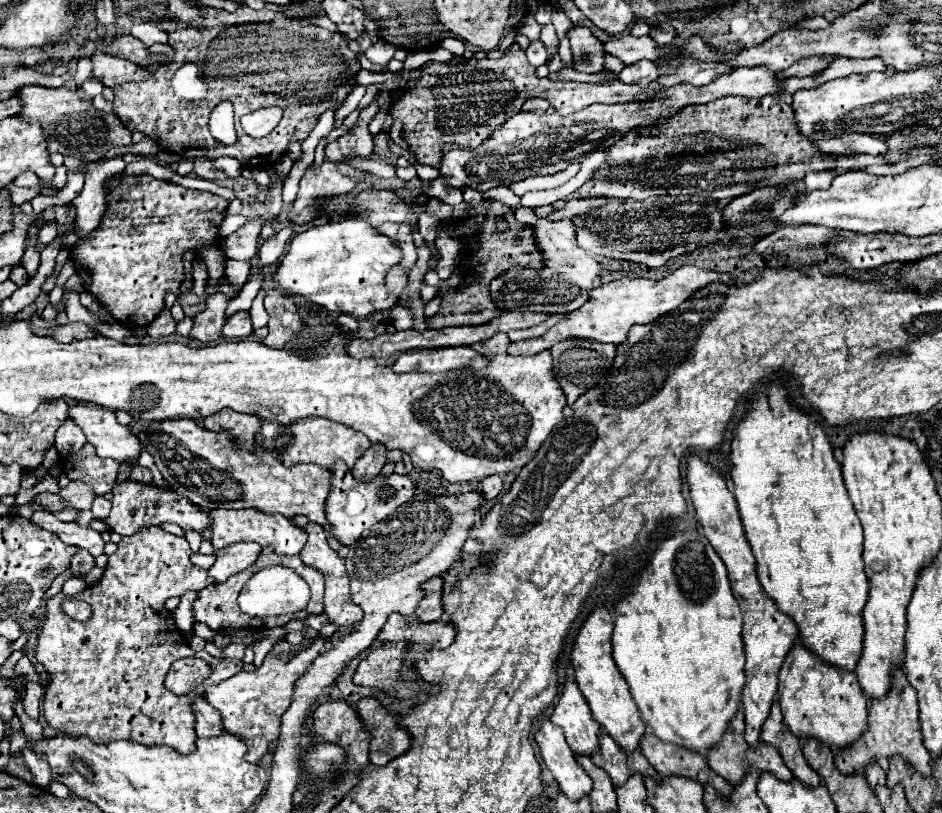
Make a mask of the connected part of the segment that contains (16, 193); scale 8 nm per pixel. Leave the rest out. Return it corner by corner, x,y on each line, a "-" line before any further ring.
10,184
8,188
10,188
10,192
12,192
12,202
14,202
14,206
22,206
24,202
30,202
32,198
40,196
40,192
42,192
42,188
38,188
38,186
34,186
34,188
18,188
18,186

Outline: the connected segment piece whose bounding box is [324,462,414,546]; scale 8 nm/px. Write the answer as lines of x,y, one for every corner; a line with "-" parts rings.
336,462
336,466
328,468
332,472
332,490
326,498
326,520
332,526
332,536
342,542
342,546
350,546
356,538
362,536
364,530
372,528
376,522
384,520
398,506
408,502
414,496
414,484
408,476
392,474
388,478
376,476
370,482
360,482
352,478
350,470
346,470
344,462

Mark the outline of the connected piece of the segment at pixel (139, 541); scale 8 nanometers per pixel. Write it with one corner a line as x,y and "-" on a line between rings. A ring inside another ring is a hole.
152,526
152,528
144,528
144,530
140,530
140,532
136,532
134,536
124,536
120,542
118,542
118,550
110,556
110,560
108,560
108,566
106,566
106,570
104,570
104,574
102,574
102,578
98,580
98,582
94,582
92,586
88,586
84,592
80,592
80,594
76,594
76,596
72,596
72,598
76,598
76,600
84,600
84,602
88,602
90,606
92,606
92,616
86,620
86,622
76,622
76,620
72,620
70,616
66,616
66,614
62,614
60,612
60,604
62,604
62,600
66,598
64,596
64,592
58,592
56,596
52,596
52,598
48,598
48,602
46,602
46,622
44,622
44,626
42,626
42,630
40,630
40,636
38,636
38,646
36,646
36,660
44,666
44,670
46,670
46,674
50,676
50,682
48,682
48,688
46,688
46,696
44,696
44,718
46,718
46,722
52,726
52,728
56,728
58,732
64,732
64,734
72,734
72,736
88,736
88,738
92,738
94,742
98,742
98,744
102,744
102,742
112,742
112,740
134,740
134,742
148,742
148,744
166,744
166,746
170,746
170,748
176,748
178,752
184,752
184,754
188,754
188,752
192,752
194,750
194,742
196,742
196,732
194,732
194,714
192,714
192,710
190,710
190,704
192,704
192,696
202,695
206,687
211,685
216,685
216,682
222,682
224,678
232,678
232,674
238,674
240,670
242,670
242,662
236,662
236,660
228,660
228,658
224,658
224,660
216,660
216,658
212,658
208,652
204,652
206,654
206,658
204,658
204,654
200,654
200,652
194,652
194,650
190,650
190,646
188,646
188,641
176,628
175,621
173,618
173,614
164,608
164,602
170,598
170,596
184,596
188,590
202,590
210,584
214,583
214,579
210,578
208,572
202,568
198,568
198,566
194,566
192,562
190,562
190,556
192,556
192,550
190,550
190,546
188,546
188,542
186,542
186,538
184,536
174,536
174,534
168,534
168,532
164,532
160,526
-
192,656
202,656
208,664
210,664
210,668
212,668
212,674
208,676
207,680
199,686
198,688
192,690
192,692
188,692
188,694
182,694
182,696
178,696
178,694
172,694
166,686
164,686
164,678
166,678
166,674
168,674
168,670
170,670
170,666
172,666
172,662
176,662
176,660
180,660
181,658
192,657

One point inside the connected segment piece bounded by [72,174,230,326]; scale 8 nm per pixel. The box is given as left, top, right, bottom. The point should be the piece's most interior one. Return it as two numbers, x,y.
149,218

